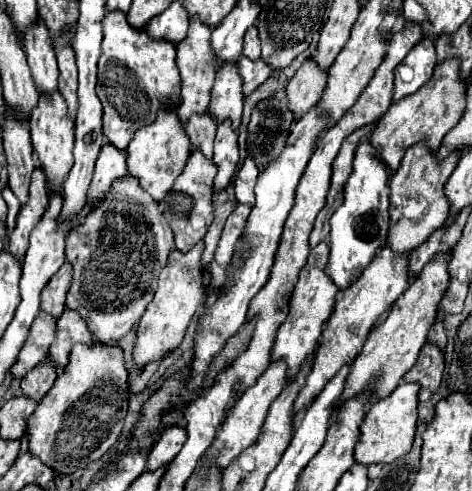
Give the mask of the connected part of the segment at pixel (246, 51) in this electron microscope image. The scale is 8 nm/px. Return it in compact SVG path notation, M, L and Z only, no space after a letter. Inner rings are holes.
M249 28L245 32L245 46L243 46L243 56L257 60L261 56L261 46L259 46L259 36L257 36L257 28Z

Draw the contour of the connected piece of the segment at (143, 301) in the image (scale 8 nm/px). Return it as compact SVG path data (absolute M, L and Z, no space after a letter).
M119 178L111 192L107 194L107 200L99 204L97 208L89 210L83 224L77 224L67 238L65 248L65 262L73 268L73 280L71 288L67 292L67 308L75 310L89 326L93 338L101 344L115 344L119 338L123 338L141 318L145 312L145 306L151 302L157 278L173 250L173 232L169 230L169 224L163 218L161 204L155 202L139 184L137 178Z

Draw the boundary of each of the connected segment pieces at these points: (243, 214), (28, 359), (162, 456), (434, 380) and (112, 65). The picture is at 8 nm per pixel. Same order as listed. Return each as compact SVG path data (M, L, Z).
M237 204L235 210L229 214L229 218L225 222L225 228L223 228L223 234L221 234L221 240L219 240L219 246L215 250L215 262L217 264L229 266L231 254L237 248L237 242L241 238L241 232L245 228L245 222L247 222L249 212L251 212L251 206Z
M39 312L25 344L19 350L15 364L11 366L13 378L23 378L31 370L31 366L37 366L37 362L41 362L47 356L53 340L55 340L55 318L45 312Z
M173 426L161 434L157 440L157 446L149 452L147 458L147 470L157 470L161 466L167 466L181 450L185 444L185 428L183 426Z
M425 344L415 366L403 376L403 380L417 382L417 384L421 384L421 392L435 394L441 384L443 366L445 366L445 362L443 362L441 348L437 348L433 344Z
M173 2L163 14L155 16L145 30L133 28L123 12L111 12L105 16L97 72L97 96L103 104L103 134L107 142L113 144L117 150L125 150L139 128L153 124L161 108L179 106L181 76L175 64L173 44L185 40L187 26L189 18L181 2Z

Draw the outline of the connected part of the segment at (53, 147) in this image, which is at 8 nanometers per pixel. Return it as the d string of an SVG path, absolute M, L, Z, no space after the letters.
M39 94L39 102L37 106L31 110L31 140L33 140L33 148L35 154L39 156L39 164L47 174L47 184L53 190L59 190L65 182L65 176L69 174L71 166L73 166L73 128L75 122L69 118L65 100L61 98L61 94Z

